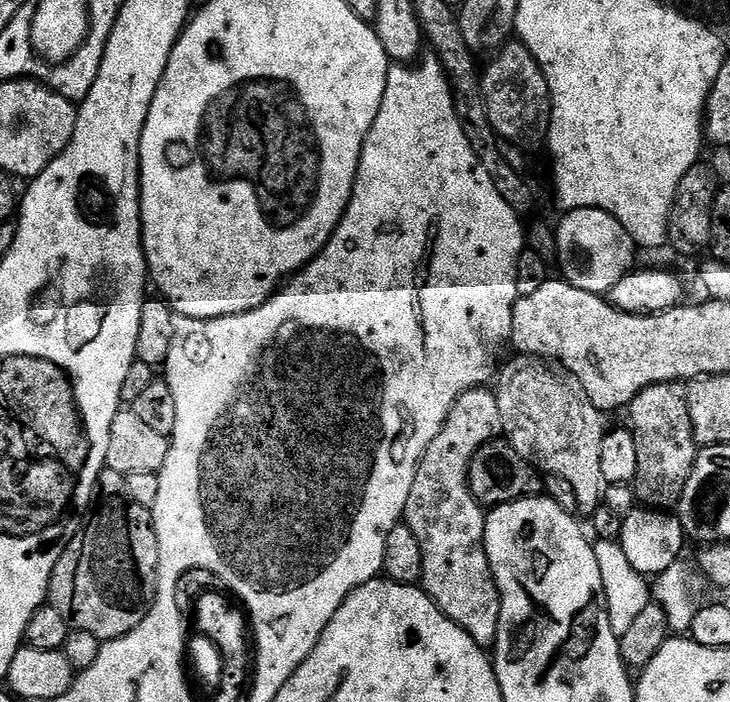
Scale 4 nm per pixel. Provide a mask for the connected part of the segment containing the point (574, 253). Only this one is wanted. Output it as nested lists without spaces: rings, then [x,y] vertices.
[[[584,207],[567,211],[562,217],[555,229],[561,277],[578,290],[606,294],[633,269],[635,240],[608,211]]]

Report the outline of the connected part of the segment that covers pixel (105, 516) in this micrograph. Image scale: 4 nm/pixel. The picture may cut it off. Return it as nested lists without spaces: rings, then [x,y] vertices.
[[[105,467],[96,483],[92,505],[84,513],[80,527],[63,545],[48,587],[48,600],[54,610],[66,618],[69,629],[86,630],[86,634],[94,634],[94,638],[102,642],[130,634],[130,630],[137,628],[142,618],[146,618],[152,603],[156,601],[158,538],[152,525],[152,513],[130,498],[124,478],[122,474]]]

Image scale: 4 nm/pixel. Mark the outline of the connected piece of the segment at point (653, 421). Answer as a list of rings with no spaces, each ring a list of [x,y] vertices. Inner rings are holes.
[[[676,381],[647,387],[631,401],[628,414],[637,447],[637,469],[632,483],[636,501],[653,510],[673,509],[681,500],[698,451],[690,426],[687,385]]]

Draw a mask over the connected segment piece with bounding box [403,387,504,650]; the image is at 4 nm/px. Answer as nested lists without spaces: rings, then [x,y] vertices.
[[[487,387],[472,388],[463,392],[454,402],[438,438],[430,442],[426,454],[420,459],[418,470],[414,474],[414,486],[410,486],[410,498],[406,498],[406,510],[403,523],[414,530],[418,546],[422,546],[422,587],[436,605],[453,620],[458,627],[466,630],[479,648],[488,650],[495,645],[500,617],[500,591],[496,579],[492,577],[492,568],[488,564],[488,555],[484,545],[485,509],[481,508],[468,485],[468,467],[470,458],[484,444],[497,439],[503,433],[502,414],[498,414],[498,402],[495,391]]]

